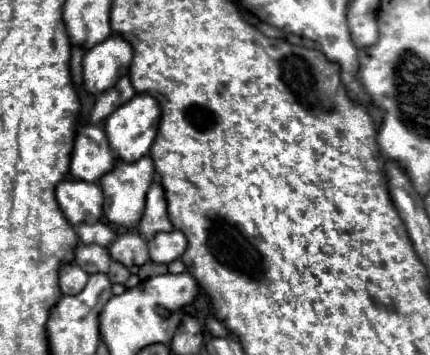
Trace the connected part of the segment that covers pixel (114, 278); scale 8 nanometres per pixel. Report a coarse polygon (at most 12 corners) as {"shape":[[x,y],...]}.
{"shape":[[120,262],[110,264],[108,278],[112,284],[126,284],[130,272]]}

